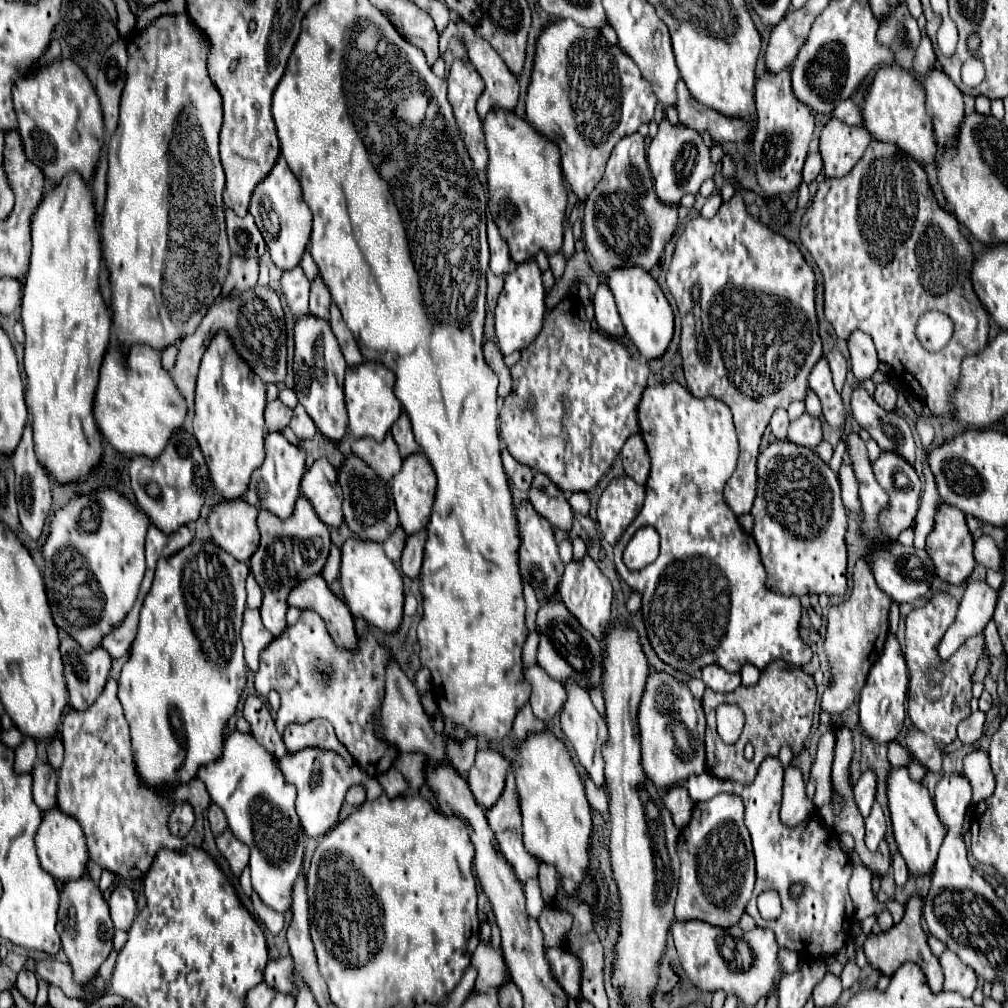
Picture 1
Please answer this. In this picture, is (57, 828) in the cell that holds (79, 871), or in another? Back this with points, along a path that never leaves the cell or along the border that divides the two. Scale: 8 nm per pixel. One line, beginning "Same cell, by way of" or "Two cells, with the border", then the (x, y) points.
Same cell, by way of (58, 852)

